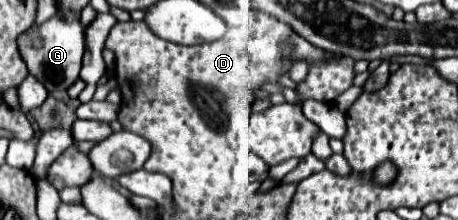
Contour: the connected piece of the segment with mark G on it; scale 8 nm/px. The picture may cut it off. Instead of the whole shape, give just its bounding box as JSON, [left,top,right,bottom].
[18,16,84,92]

